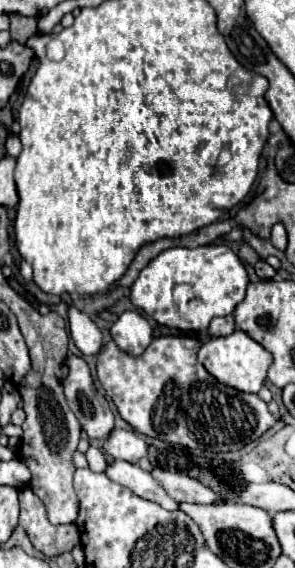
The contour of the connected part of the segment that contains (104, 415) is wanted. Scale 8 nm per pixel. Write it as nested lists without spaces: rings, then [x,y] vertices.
[[[66,356],[64,366],[68,368],[68,376],[62,384],[70,410],[90,440],[104,440],[114,428],[114,414],[108,400],[96,390],[90,368],[82,356]]]

